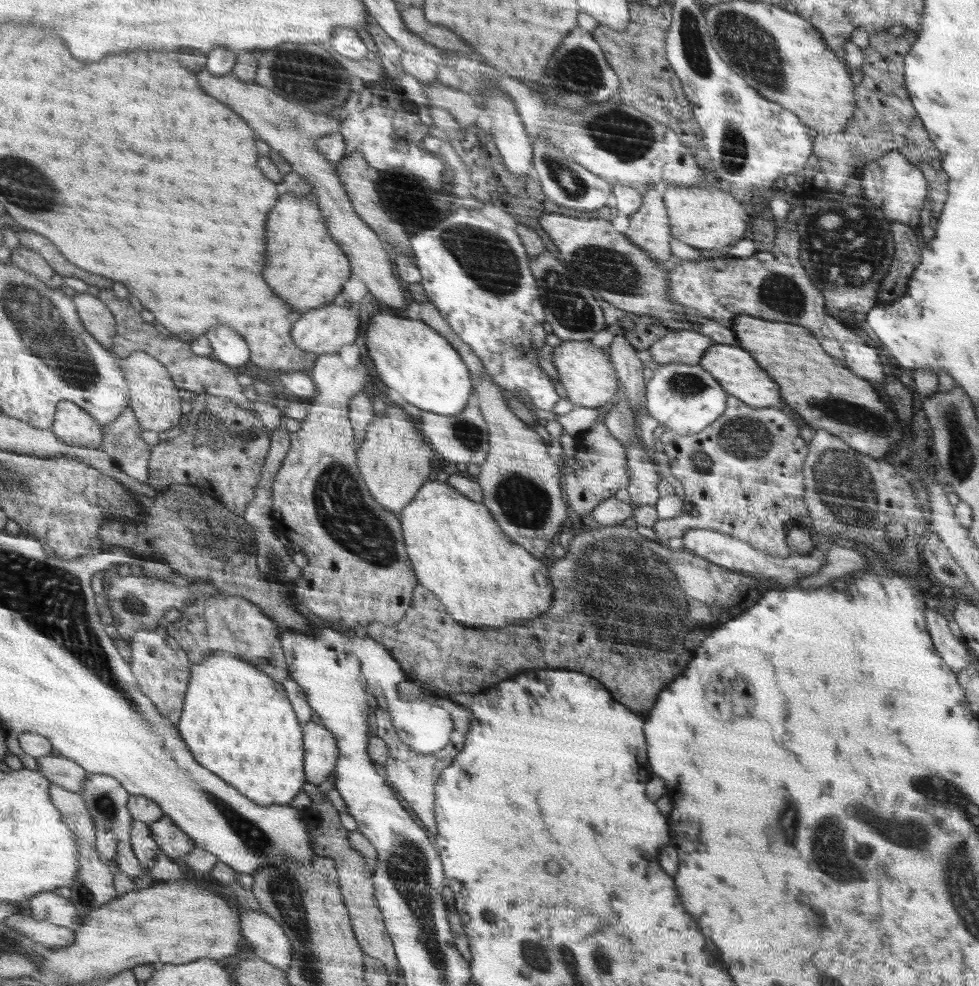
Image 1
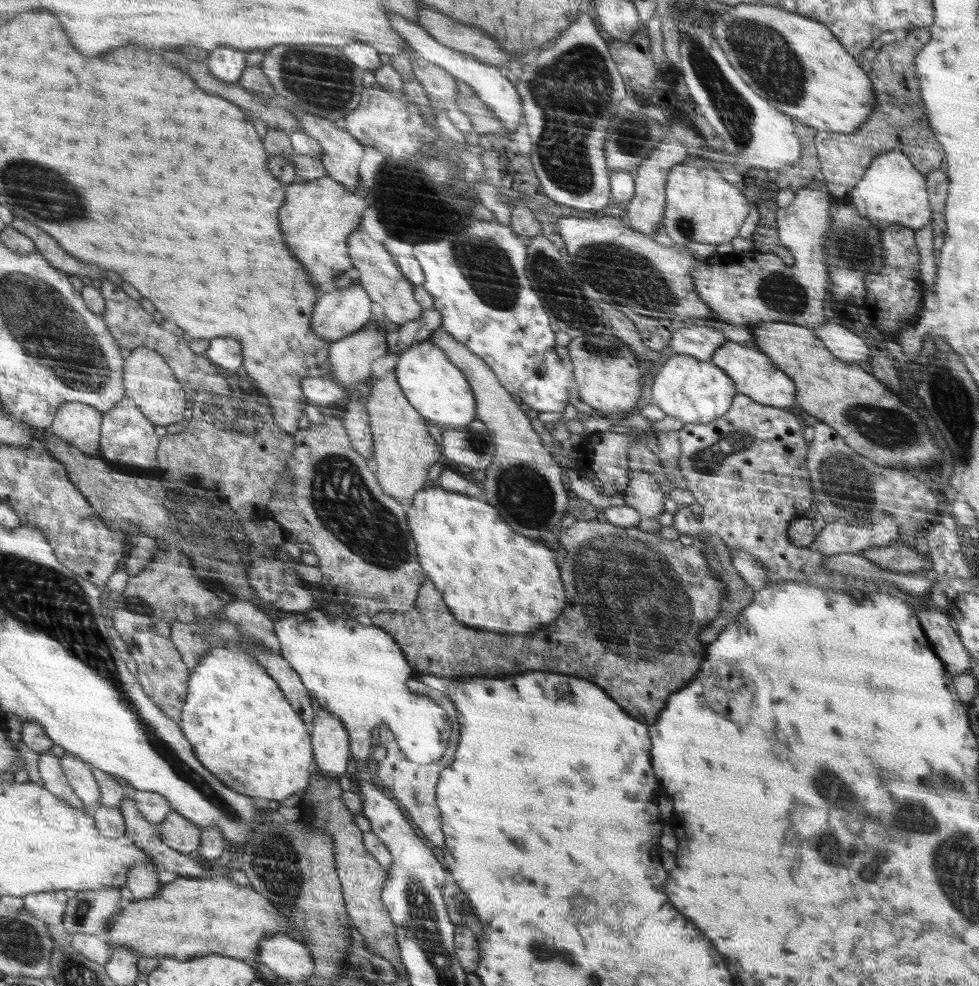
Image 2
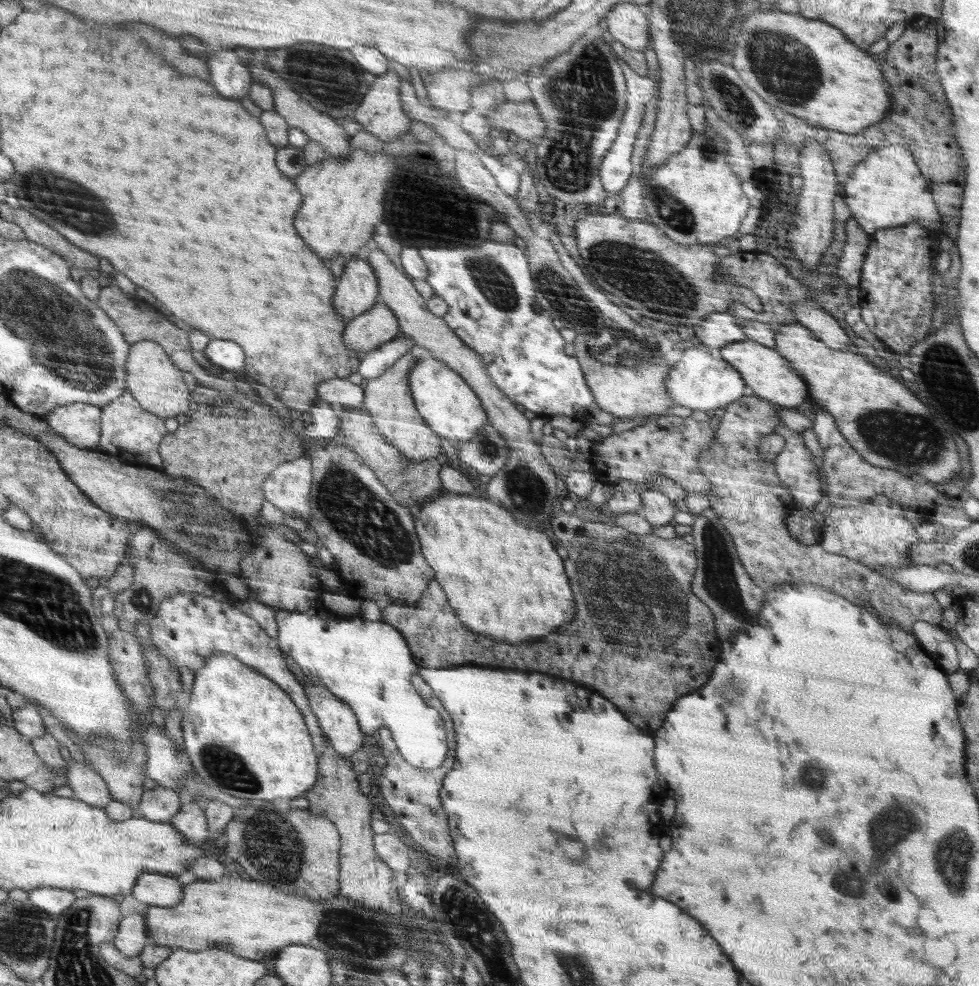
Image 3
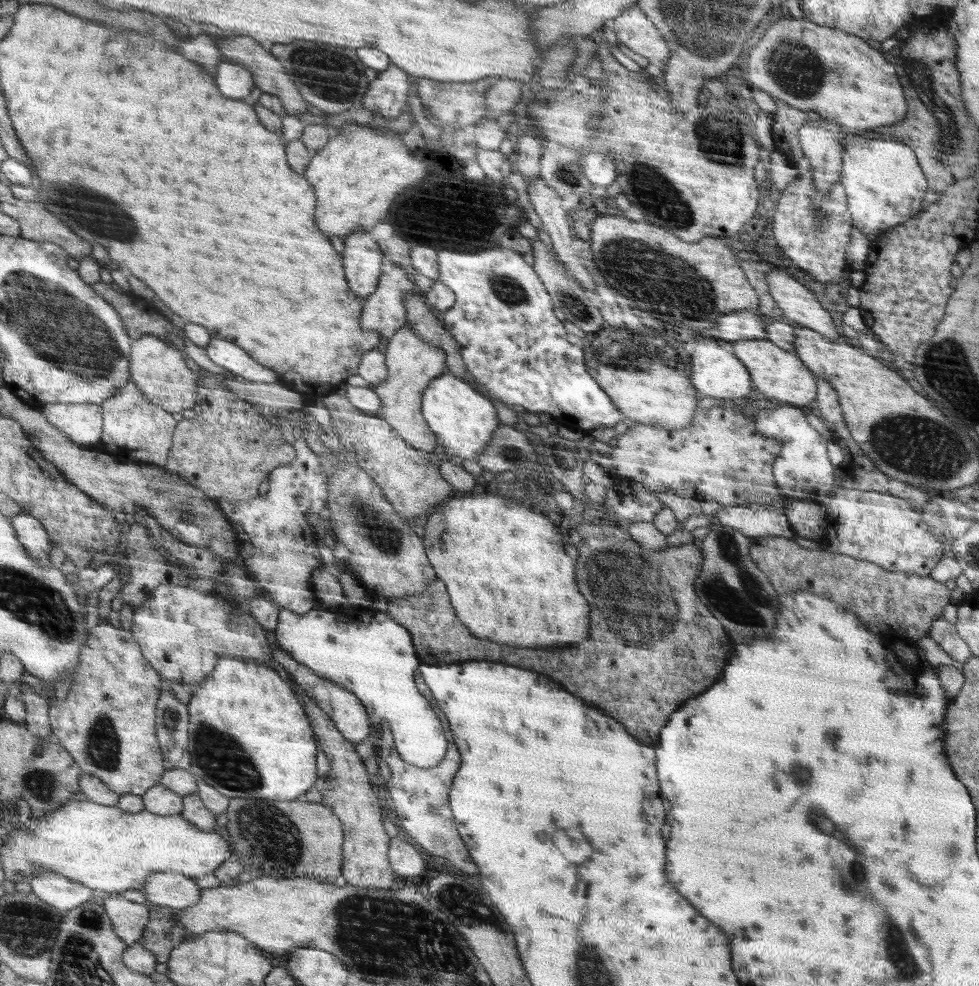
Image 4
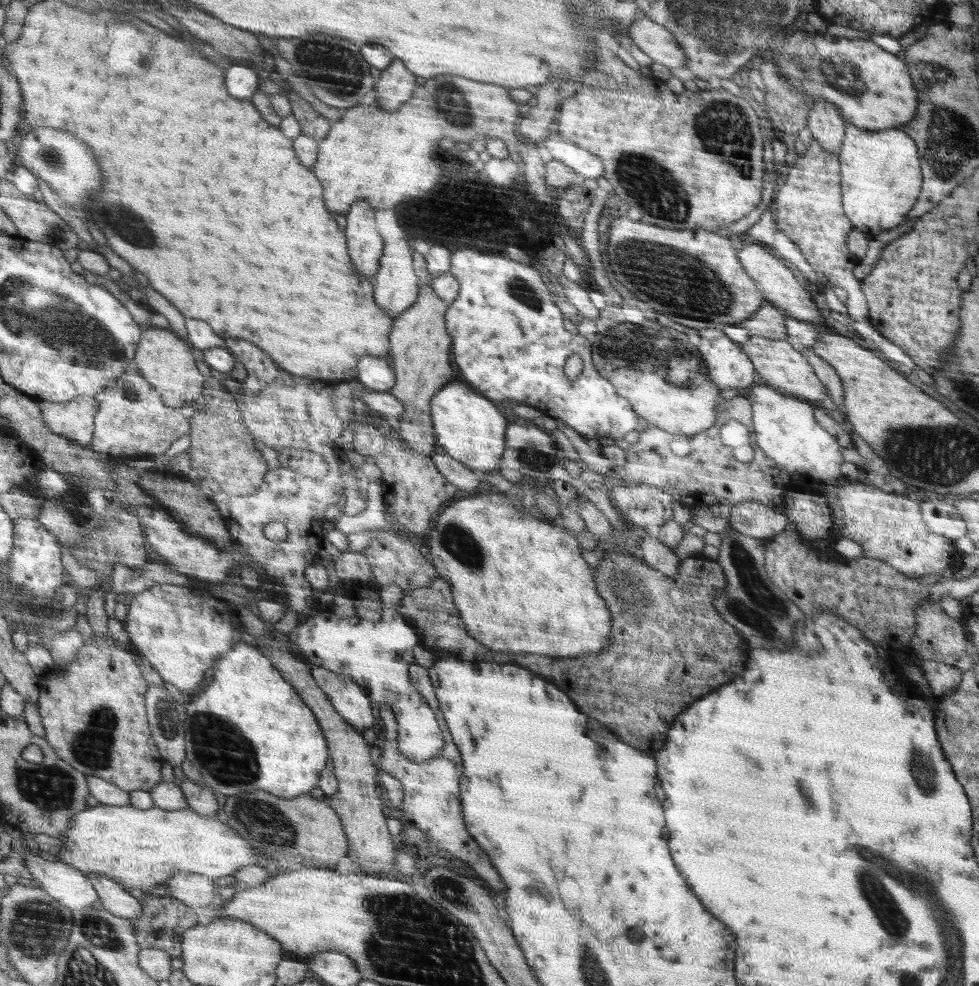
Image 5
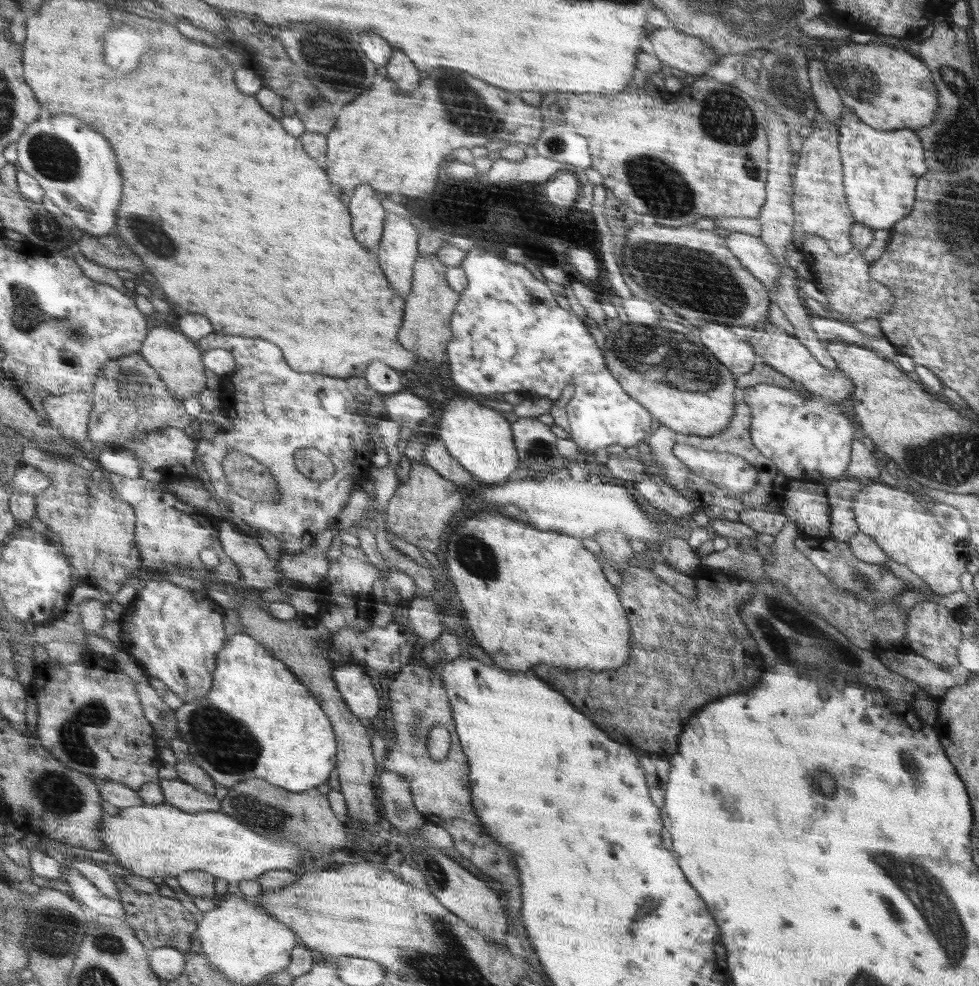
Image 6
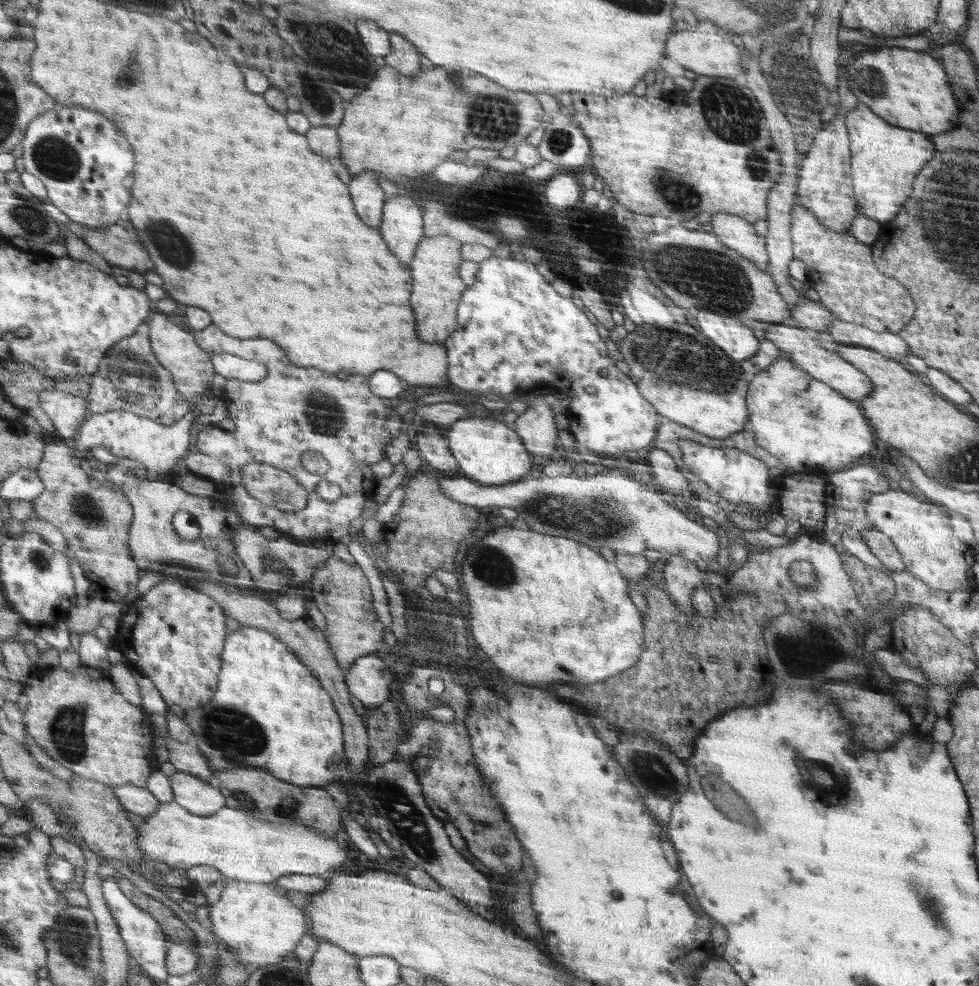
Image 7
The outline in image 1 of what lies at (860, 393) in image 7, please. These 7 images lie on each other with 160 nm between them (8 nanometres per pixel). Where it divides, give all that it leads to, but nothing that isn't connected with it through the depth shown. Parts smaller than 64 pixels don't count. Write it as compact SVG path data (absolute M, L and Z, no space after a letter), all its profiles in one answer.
M714 344L703 352L697 364L707 369L722 384L728 395L743 400L744 404L754 408L780 406L782 393L779 391L779 384L776 384L767 372L759 367L758 361L750 352L739 348L738 345Z

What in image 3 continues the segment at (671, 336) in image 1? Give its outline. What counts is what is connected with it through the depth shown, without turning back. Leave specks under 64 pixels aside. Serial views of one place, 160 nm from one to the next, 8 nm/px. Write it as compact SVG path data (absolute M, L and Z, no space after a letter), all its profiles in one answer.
M728 312L713 313L695 327L699 346L707 350L719 350L727 344L743 341L747 338L742 332L743 322L728 314Z

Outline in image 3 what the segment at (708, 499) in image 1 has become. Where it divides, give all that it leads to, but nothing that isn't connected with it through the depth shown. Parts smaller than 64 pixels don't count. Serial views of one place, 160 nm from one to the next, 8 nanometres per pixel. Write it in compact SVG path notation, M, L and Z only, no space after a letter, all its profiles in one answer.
M754 394L730 403L715 428L712 448L697 458L704 478L712 485L711 491L706 494L710 501L709 507L717 512L717 522L732 537L748 576L760 588L775 589L784 582L810 582L831 588L872 613L888 615L891 621L896 621L899 627L909 633L912 633L910 630L916 622L944 624L943 608L932 592L908 590L868 565L826 552L821 546L805 545L790 538L784 518L790 510L798 508L798 502L777 475L774 461L763 461L758 455L761 441L775 434L775 428L782 423L778 415L780 408L780 405Z

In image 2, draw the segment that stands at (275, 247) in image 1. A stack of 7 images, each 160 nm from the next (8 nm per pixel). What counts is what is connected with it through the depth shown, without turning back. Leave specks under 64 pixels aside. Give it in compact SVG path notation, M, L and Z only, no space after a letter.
M324 177L308 183L294 183L288 186L286 202L278 212L280 230L286 240L288 250L310 276L310 282L316 290L322 284L332 282L344 270L352 268L350 250L347 248L349 236L360 228L360 216L368 208L366 192L370 196L370 188L358 184L356 191L348 191L338 181L331 177Z

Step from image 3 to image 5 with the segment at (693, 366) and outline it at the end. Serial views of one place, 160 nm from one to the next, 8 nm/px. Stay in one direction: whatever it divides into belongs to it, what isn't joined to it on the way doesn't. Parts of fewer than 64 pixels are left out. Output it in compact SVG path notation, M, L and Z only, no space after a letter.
M726 335L718 339L704 339L699 344L707 363L711 381L721 390L737 388L741 393L754 382L754 368L742 344L732 342Z

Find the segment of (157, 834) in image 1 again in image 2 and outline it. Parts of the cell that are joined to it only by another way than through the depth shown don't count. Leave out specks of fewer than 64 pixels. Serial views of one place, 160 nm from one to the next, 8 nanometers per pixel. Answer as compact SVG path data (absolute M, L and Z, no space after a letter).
M172 811L172 814L161 823L161 832L163 841L183 852L190 854L199 850L203 846L203 828L188 820L183 814L178 811Z

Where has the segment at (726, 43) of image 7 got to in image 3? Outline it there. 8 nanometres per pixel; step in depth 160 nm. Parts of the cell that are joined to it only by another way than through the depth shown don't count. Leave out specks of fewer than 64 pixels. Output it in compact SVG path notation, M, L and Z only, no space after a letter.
M618 3L607 12L607 36L626 48L646 50L648 44L648 22L634 3Z

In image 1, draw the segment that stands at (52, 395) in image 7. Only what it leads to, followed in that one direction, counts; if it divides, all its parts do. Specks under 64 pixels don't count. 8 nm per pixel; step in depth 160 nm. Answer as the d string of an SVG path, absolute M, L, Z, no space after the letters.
M63 401L59 404L52 429L62 441L73 447L98 449L105 440L103 424L74 401Z

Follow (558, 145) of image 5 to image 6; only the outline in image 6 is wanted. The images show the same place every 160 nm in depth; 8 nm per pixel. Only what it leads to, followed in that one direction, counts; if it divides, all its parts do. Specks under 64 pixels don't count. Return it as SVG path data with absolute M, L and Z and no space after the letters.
M558 124L554 128L543 129L533 152L562 164L572 164L576 168L592 168L592 154L586 138L576 134L571 124Z

